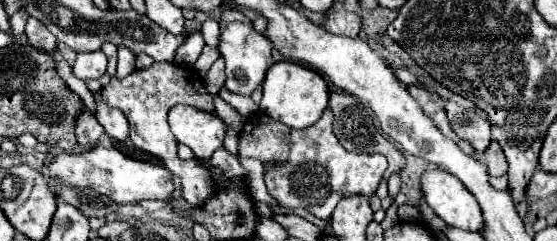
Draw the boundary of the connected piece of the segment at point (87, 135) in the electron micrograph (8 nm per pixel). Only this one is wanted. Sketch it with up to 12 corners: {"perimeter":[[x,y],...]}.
{"perimeter":[[84,109],[76,119],[76,137],[84,149],[92,149],[104,129]]}

